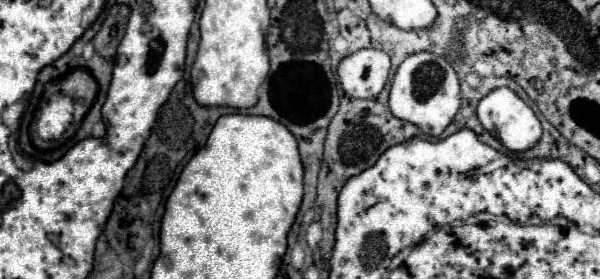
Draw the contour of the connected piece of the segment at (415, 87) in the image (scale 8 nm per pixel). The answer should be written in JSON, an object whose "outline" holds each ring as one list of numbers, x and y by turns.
{"outline":[[419,51,413,55,407,55,399,69,395,71,395,77,391,81,391,95,389,95,389,109,397,119,405,119,409,123,415,123,421,127,427,135,441,135,443,129,453,121,455,113,459,111,461,95,459,95,459,77,451,63,447,63,443,57]]}

